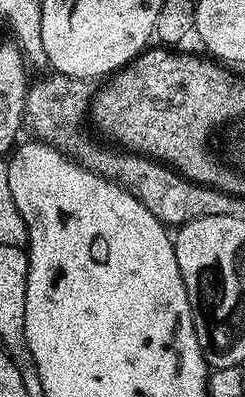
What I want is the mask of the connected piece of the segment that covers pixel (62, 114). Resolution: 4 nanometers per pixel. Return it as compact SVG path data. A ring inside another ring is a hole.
M49 74L43 80L29 85L26 90L26 118L28 128L35 132L37 139L53 144L69 154L79 164L89 168L108 180L126 188L161 224L181 226L196 218L216 218L227 215L228 197L225 192L211 188L208 184L197 184L186 176L149 156L139 156L136 152L127 152L118 146L104 146L97 135L88 127L90 105L100 84L97 79L85 80Z

